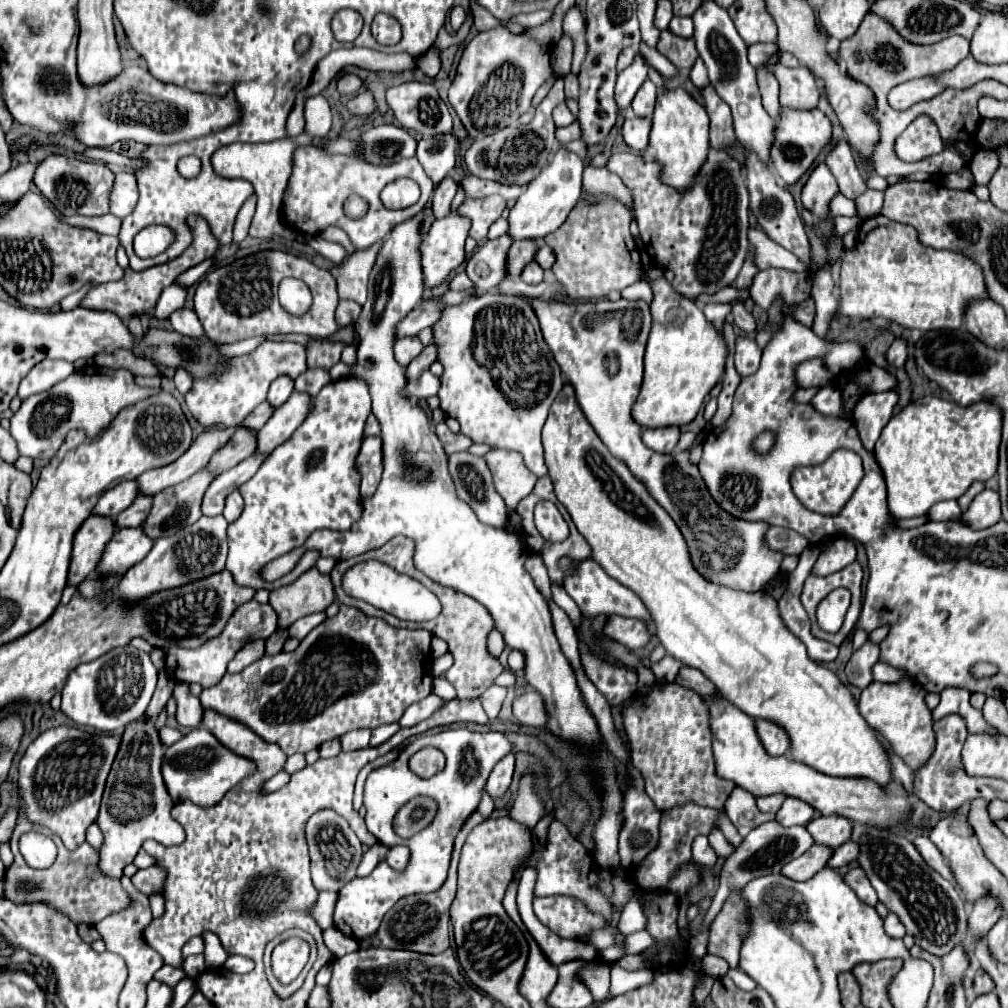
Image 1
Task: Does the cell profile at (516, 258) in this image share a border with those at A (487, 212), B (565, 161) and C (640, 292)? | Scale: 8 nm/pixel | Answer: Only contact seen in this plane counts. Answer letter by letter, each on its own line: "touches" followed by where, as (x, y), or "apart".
A: apart
B: touches (526, 238)
C: apart

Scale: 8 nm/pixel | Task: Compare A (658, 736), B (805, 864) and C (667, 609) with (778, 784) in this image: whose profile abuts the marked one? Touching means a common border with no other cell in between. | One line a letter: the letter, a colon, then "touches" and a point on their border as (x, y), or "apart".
A: touches (712, 751)
B: apart
C: touches (838, 776)

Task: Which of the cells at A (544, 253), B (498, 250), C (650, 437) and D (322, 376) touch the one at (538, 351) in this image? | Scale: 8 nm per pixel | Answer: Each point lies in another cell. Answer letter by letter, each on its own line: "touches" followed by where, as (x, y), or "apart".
A: apart
B: touches (481, 294)
C: apart
D: apart

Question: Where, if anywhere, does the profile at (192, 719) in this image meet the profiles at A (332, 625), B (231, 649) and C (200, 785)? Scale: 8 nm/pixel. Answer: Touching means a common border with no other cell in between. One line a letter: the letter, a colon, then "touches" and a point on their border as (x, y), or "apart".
A: touches (201, 703)
B: touches (182, 681)
C: touches (192, 728)

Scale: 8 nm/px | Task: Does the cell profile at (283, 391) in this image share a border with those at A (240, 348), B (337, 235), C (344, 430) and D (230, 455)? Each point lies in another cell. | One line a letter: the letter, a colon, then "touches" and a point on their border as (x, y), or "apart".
A: apart
B: apart
C: apart
D: apart

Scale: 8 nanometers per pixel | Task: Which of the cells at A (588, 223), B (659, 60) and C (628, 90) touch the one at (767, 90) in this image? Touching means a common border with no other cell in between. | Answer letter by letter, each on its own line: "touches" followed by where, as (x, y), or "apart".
A: apart
B: apart
C: apart

